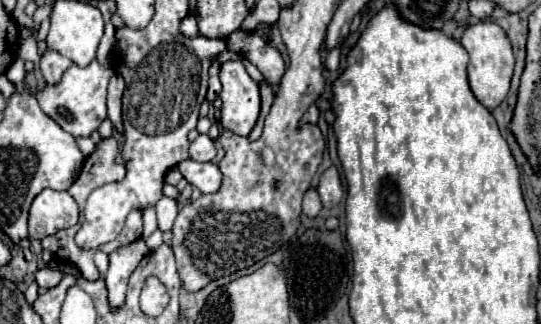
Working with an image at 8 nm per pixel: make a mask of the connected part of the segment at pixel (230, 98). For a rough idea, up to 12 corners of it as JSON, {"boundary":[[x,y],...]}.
{"boundary":[[242,60],[220,66],[220,126],[248,136],[260,86]]}

